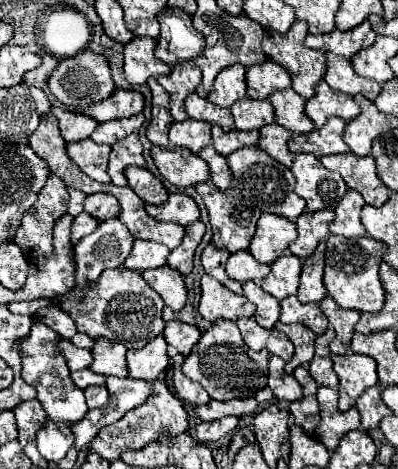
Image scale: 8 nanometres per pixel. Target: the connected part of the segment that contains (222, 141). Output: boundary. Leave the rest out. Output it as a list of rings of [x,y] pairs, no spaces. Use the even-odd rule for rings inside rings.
[[[218,125],[212,127],[212,139],[214,139],[214,147],[220,155],[230,155],[234,151],[238,151],[240,147],[246,145],[256,145],[258,143],[258,131],[222,131]]]

